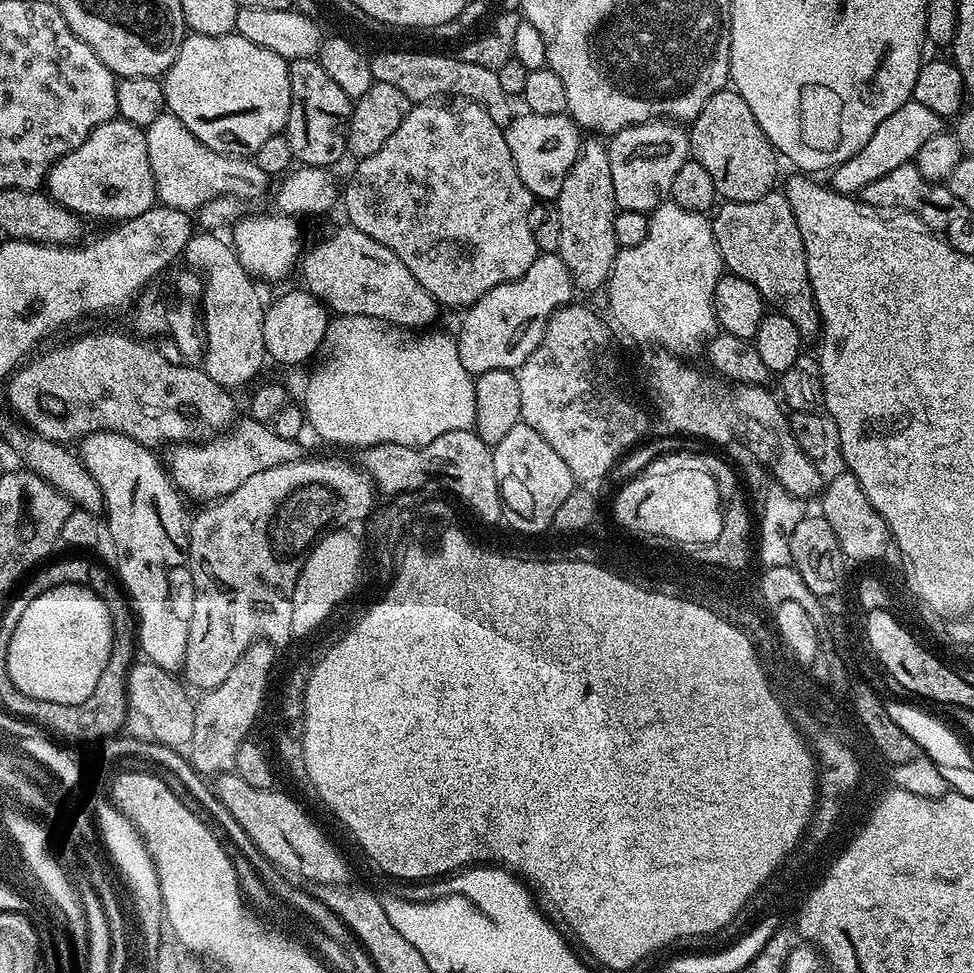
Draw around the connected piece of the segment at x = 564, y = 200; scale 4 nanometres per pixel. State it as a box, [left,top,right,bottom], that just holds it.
[554,138,618,284]

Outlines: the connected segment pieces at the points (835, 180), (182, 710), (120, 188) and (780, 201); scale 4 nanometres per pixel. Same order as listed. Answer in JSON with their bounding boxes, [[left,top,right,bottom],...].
[[830,100,942,194],[128,660,195,749],[47,119,157,222],[711,190,822,338]]

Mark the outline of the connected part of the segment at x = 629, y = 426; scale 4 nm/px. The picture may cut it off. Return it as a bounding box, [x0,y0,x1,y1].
[516,302,648,482]

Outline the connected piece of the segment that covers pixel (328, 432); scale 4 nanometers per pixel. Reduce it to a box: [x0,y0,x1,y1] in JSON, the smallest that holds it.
[302,331,476,450]

